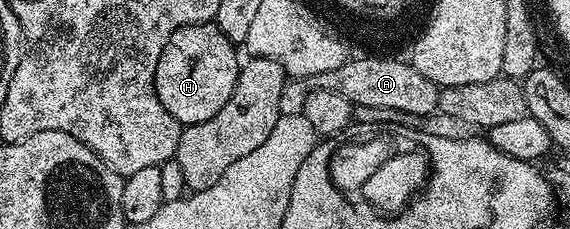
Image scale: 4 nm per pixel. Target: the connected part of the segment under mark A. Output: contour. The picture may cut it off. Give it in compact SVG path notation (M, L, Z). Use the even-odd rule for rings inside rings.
M367 55L364 59L348 58L337 69L329 73L317 73L306 77L292 78L281 89L280 115L301 115L305 97L313 89L336 91L344 95L355 107L373 106L374 108L399 109L404 113L429 115L439 111L439 93L441 88L429 77L417 73L410 62L399 59L382 59L379 55Z

